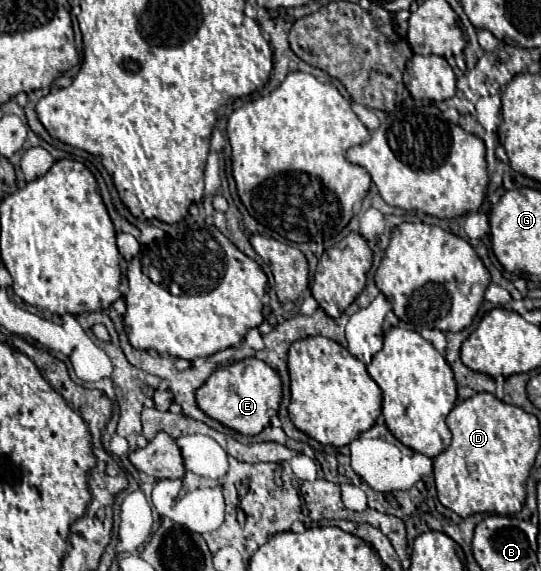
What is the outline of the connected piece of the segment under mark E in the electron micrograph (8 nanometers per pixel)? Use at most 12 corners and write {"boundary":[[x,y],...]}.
{"boundary":[[256,357],[216,369],[196,391],[208,417],[258,435],[282,381]]}

